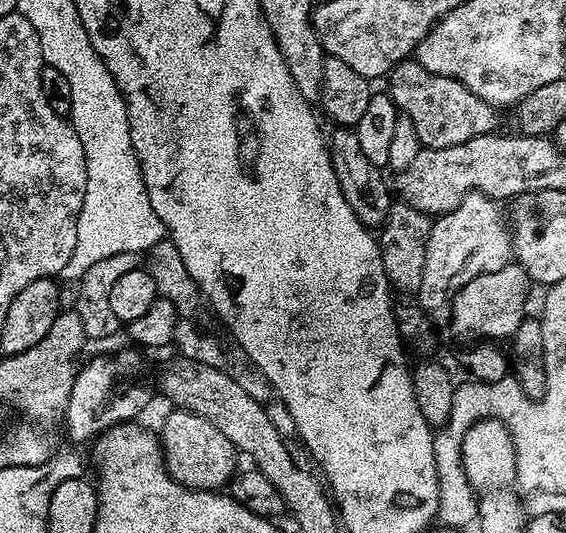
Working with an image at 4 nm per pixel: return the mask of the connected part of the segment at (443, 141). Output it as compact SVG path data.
M417 60L398 62L389 75L389 93L395 105L409 119L413 120L413 128L417 128L420 147L432 150L433 148L449 148L453 144L465 144L465 140L473 140L482 134L493 134L500 129L496 107L481 100L465 84L453 80L449 76L441 76L426 70Z

